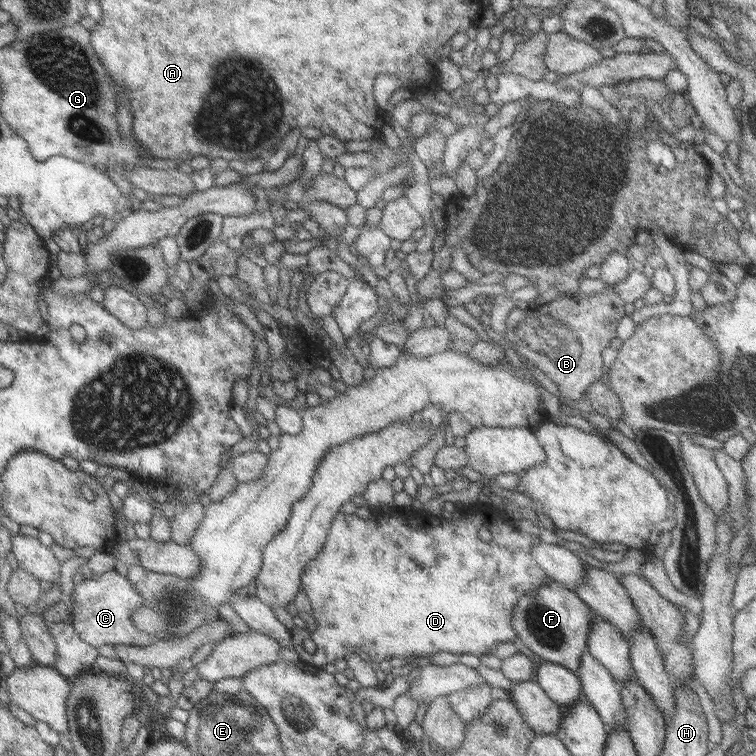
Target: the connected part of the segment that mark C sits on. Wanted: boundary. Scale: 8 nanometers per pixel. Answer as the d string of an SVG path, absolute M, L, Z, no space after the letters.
M123 571L107 572L98 580L83 580L75 587L73 603L69 604L71 611L71 624L82 640L94 648L111 645L147 647L155 640L135 625L133 612L141 608L143 595L132 584Z

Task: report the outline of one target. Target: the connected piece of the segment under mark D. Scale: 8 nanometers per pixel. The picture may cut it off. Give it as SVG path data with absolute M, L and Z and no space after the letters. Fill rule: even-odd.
M475 502L475 514L462 514L457 518L447 521L441 516L425 518L413 518L415 526L409 524L411 520L402 514L385 514L383 524L379 524L377 520L363 520L359 516L353 514L340 513L335 517L333 522L328 543L322 548L321 553L311 562L308 563L306 572L302 577L302 588L306 592L310 604L312 606L312 616L316 621L316 625L309 629L309 638L315 643L317 650L313 654L301 652L301 656L309 662L309 664L321 667L325 664L337 664L339 658L346 660L347 655L354 654L355 647L359 647L370 660L379 663L381 660L389 660L391 656L415 656L423 658L430 657L433 654L446 652L449 654L473 655L480 657L488 655L489 652L502 643L512 643L516 638L511 628L511 612L517 598L531 592L531 590L539 589L543 584L548 582L544 573L535 565L532 558L532 549L538 544L538 538L529 534L521 533L517 530L513 520L509 517L501 518L499 514L495 514L495 518L479 517L479 502ZM485 527L491 533L491 540L487 543L480 542L477 530Z

